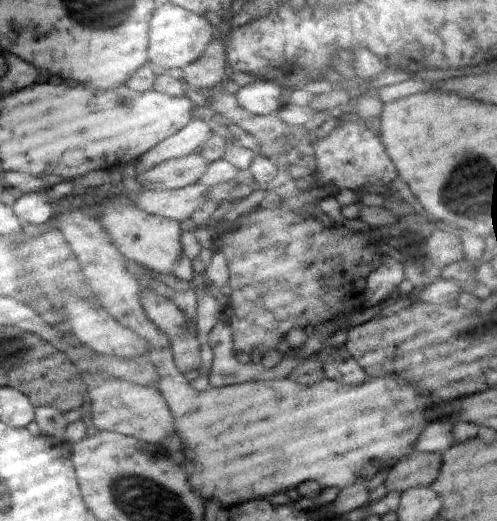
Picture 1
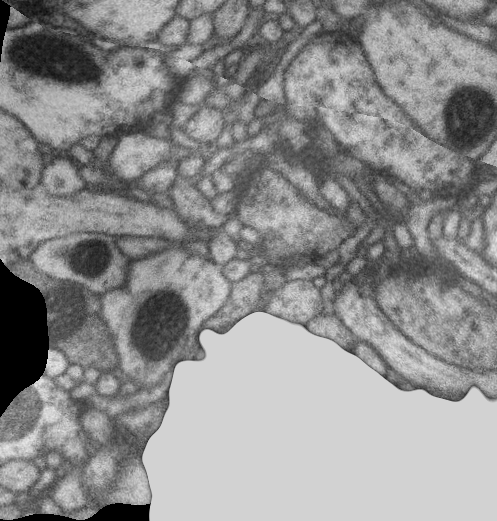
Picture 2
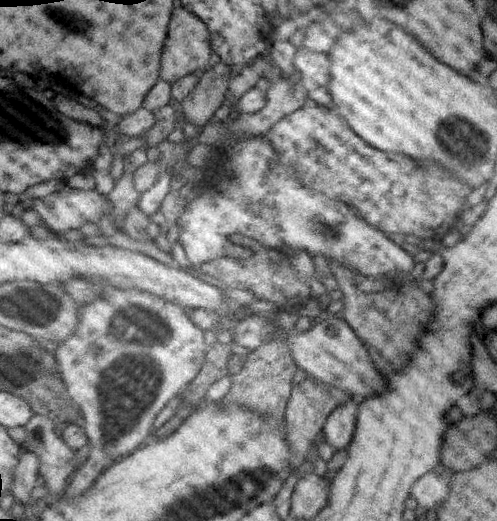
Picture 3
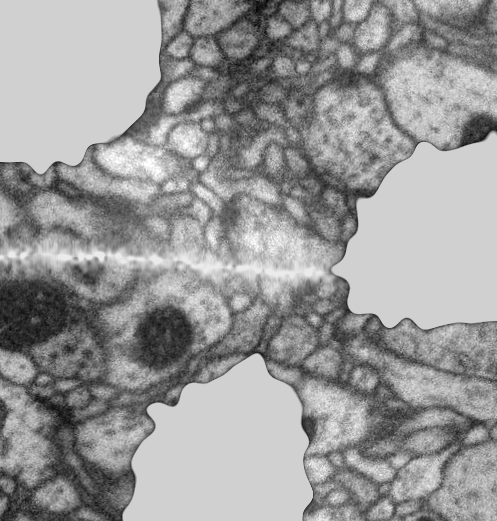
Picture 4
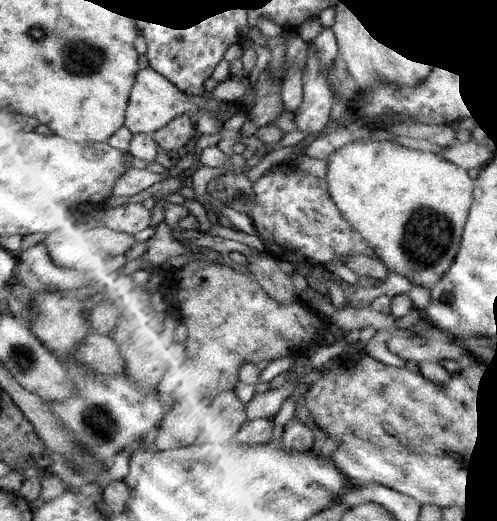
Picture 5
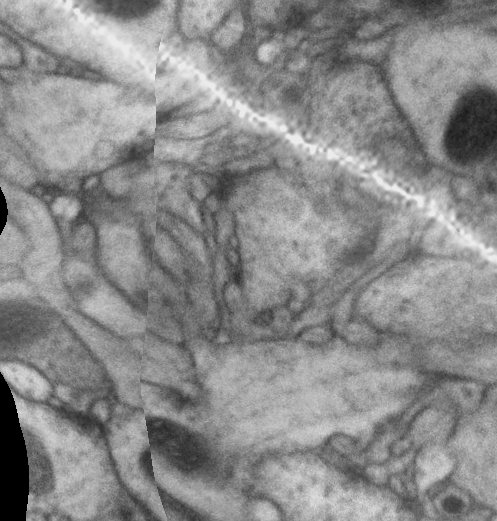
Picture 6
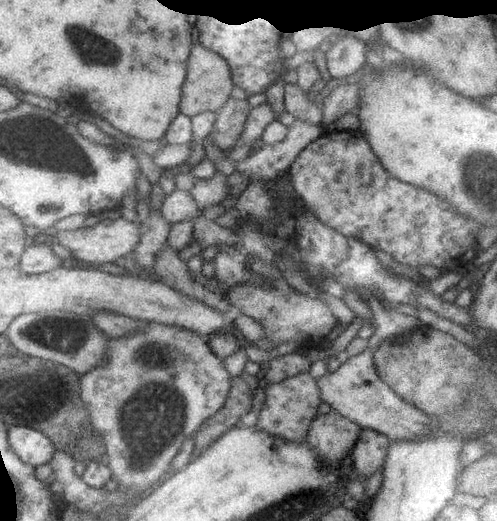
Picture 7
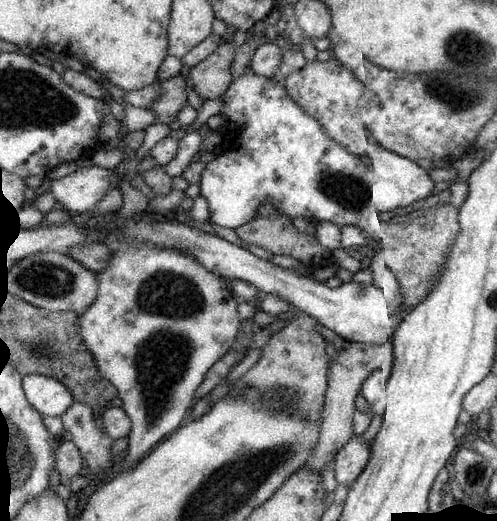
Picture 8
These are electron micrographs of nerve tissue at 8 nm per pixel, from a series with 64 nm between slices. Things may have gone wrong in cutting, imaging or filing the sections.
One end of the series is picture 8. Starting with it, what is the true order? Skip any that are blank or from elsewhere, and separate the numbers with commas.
8, 3, 7, 2, 4, 5, 6, 1

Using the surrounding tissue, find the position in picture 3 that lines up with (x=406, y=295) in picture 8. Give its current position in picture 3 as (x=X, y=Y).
(x=369, y=365)

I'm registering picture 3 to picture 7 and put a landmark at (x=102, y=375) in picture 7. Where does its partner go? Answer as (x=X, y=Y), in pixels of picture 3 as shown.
(x=83, y=347)

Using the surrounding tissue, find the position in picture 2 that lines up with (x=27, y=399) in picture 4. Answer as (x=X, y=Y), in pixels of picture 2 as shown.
(x=63, y=388)

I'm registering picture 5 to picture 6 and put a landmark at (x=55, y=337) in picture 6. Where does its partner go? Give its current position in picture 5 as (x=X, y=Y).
(x=6, y=415)

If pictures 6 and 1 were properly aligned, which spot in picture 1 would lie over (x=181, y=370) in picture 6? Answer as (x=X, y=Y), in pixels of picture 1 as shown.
(x=156, y=417)

